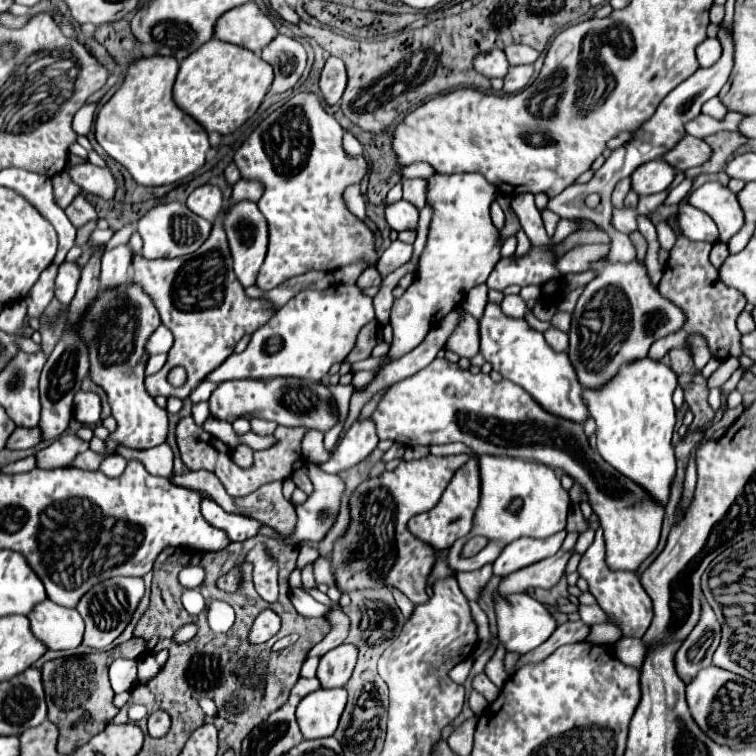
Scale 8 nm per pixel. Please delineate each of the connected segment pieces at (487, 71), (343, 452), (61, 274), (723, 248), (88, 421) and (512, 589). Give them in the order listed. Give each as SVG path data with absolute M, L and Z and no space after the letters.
M495 49L495 51L489 51L485 55L477 55L473 67L481 75L493 79L493 77L505 77L507 69L509 69L509 63L505 59L505 53L501 49Z
M371 417L357 419L345 433L337 453L331 457L331 461L319 465L325 473L339 473L343 469L349 469L363 461L379 443L375 423L371 423Z
M63 261L59 265L57 277L55 277L55 297L63 305L69 305L71 299L75 297L75 289L77 289L77 283L79 283L79 273L81 273L81 269L75 263Z
M719 241L719 243L715 243L715 245L713 245L713 249L711 249L711 257L709 257L709 259L711 259L711 263L719 269L719 267L723 265L723 261L727 259L727 255L729 255L727 245Z
M79 391L75 395L75 409L73 409L73 417L83 423L83 425L97 425L101 419L101 401L95 393L85 393Z
M559 551L559 555L533 563L531 567L525 567L525 569L505 577L499 585L499 595L507 597L509 593L521 593L527 587L541 587L541 589L555 587L559 583L559 579L565 575L569 557L571 557L571 551Z

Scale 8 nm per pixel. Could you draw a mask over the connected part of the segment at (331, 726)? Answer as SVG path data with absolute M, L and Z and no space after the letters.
M317 689L297 705L297 723L305 739L331 737L347 703L345 689Z

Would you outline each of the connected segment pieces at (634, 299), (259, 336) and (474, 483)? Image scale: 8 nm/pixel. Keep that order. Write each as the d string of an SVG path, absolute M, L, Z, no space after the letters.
M599 261L593 269L597 269L599 275L585 287L577 301L567 349L583 387L603 387L607 379L619 373L623 363L645 359L653 341L677 331L685 321L683 311L663 299L651 285L645 265L637 261L615 265Z
M331 285L327 291L307 289L295 295L277 311L267 325L259 327L243 353L229 355L207 381L225 383L231 379L271 379L299 377L321 381L331 366L342 363L353 349L359 329L375 319L371 297L363 295L355 285Z
M469 459L451 479L451 483L447 485L447 489L443 491L439 503L427 511L427 513L419 513L415 515L409 523L407 529L421 541L427 541L435 551L443 551L449 549L453 545L453 541L457 541L459 537L465 537L471 527L473 527L473 513L479 505L479 469L475 459Z

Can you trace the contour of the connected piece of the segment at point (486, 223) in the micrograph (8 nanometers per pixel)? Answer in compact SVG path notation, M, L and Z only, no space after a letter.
M433 173L427 179L427 205L433 209L429 225L429 237L423 253L417 261L415 281L405 293L395 299L391 307L393 345L389 349L389 361L401 359L413 351L437 323L437 313L449 313L463 301L469 289L487 281L495 263L501 259L501 235L491 223L489 207L497 199L497 187L487 183L479 173L439 175Z

